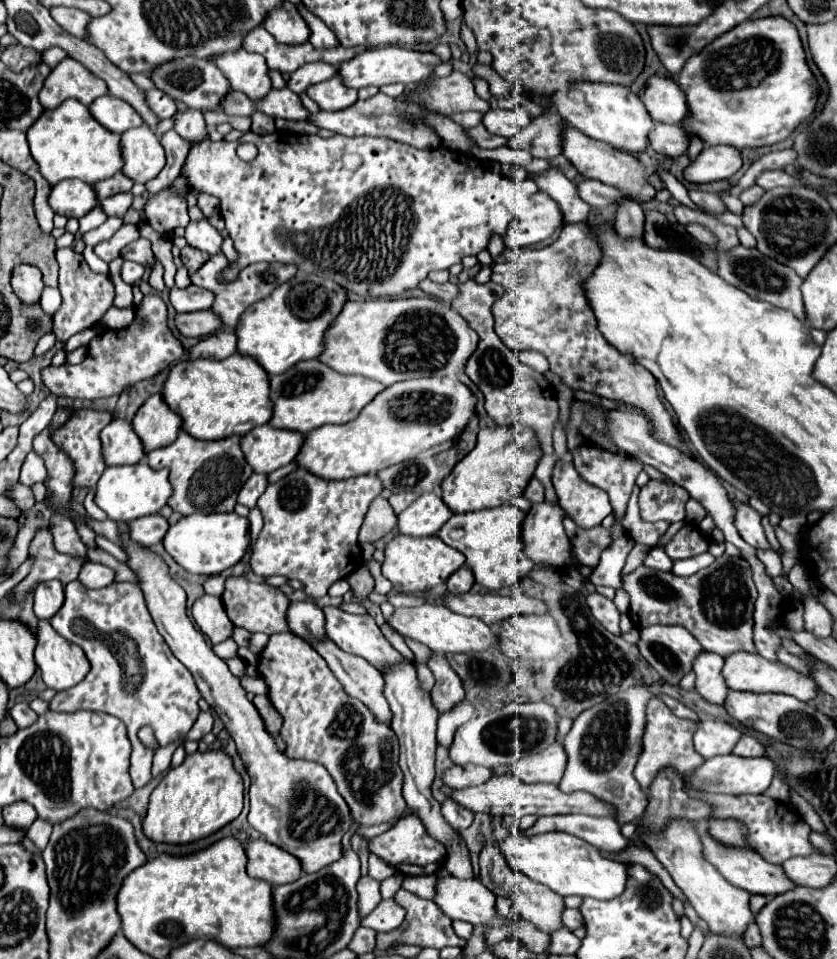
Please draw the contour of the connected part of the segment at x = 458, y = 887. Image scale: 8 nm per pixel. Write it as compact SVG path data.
M437 876L433 900L453 920L489 924L491 928L505 922L495 914L495 896L481 882L475 882L475 878L459 880L453 876Z

